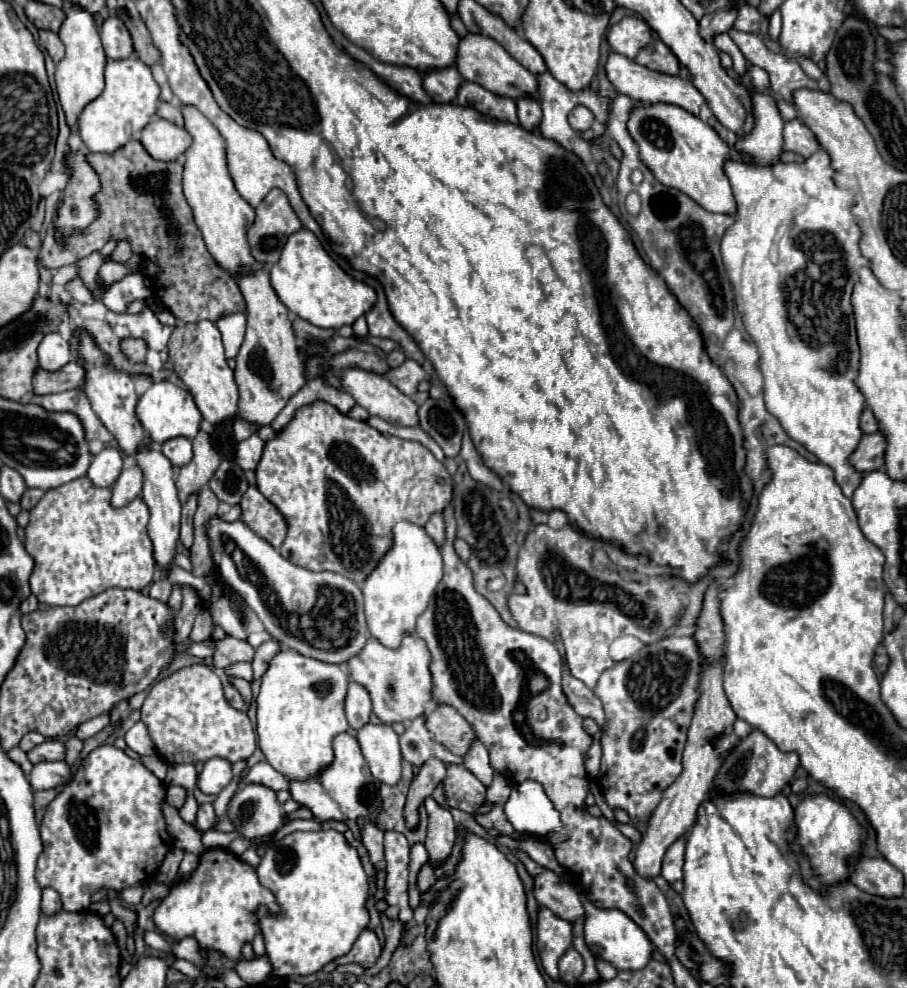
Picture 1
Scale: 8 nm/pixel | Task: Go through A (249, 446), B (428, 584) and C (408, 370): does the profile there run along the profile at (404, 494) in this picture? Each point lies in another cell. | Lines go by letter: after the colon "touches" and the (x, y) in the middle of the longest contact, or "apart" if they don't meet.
A: touches (260, 456)
B: touches (391, 543)
C: apart

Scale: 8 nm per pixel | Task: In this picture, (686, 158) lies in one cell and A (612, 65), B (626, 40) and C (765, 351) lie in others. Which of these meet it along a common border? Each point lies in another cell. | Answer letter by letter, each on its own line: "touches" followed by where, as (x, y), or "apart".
A: touches (674, 105)
B: apart
C: touches (728, 182)

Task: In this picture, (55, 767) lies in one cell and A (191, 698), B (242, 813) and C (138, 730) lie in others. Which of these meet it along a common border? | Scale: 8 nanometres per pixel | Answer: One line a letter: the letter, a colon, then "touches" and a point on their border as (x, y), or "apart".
A: apart
B: apart
C: apart

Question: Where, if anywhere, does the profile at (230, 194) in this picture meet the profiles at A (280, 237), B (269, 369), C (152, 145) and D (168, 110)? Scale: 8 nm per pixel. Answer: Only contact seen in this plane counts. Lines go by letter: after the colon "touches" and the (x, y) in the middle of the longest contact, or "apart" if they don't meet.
A: touches (248, 242)
B: touches (249, 271)
C: touches (191, 140)
D: touches (182, 114)

